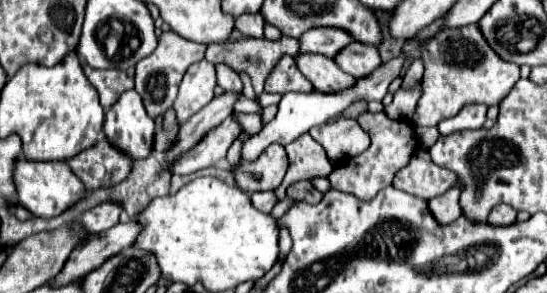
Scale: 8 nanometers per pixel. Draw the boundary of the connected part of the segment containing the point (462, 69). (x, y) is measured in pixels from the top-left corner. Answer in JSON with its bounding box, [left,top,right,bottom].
[413,23,519,127]

